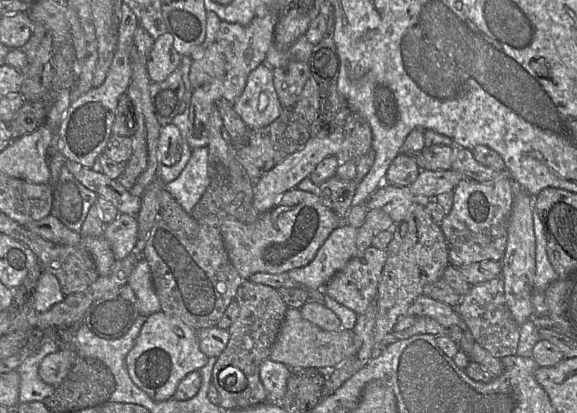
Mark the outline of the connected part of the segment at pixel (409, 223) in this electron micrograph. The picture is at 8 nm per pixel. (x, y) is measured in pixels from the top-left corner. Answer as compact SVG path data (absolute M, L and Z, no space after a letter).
M417 201L404 221L388 229L393 233L389 243L375 300L377 310L374 341L377 351L383 348L385 337L394 331L397 321L408 315L415 299L424 294L426 287L438 281L449 265L447 241L440 228L426 211L423 201Z

